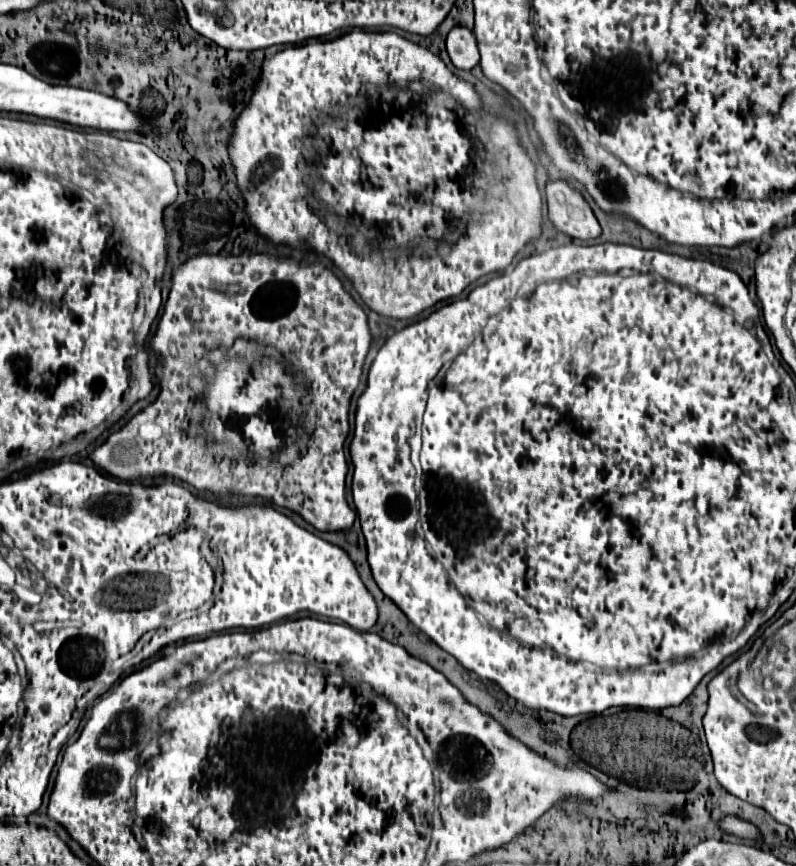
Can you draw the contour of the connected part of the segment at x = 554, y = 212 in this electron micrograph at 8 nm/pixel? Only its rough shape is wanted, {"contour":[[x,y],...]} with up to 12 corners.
{"contour":[[564,180],[546,184],[548,218],[586,242],[602,228],[588,202]]}

